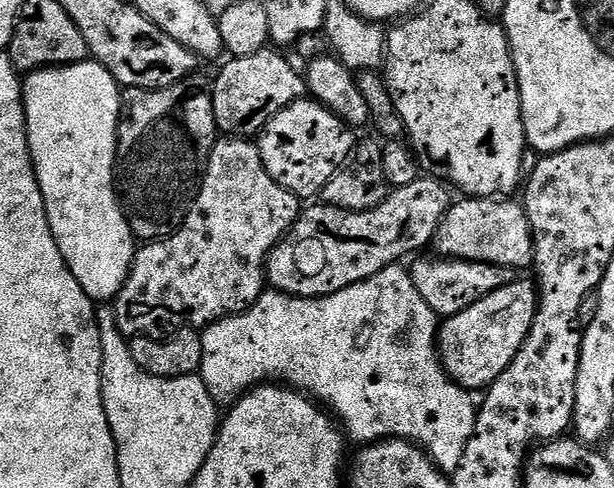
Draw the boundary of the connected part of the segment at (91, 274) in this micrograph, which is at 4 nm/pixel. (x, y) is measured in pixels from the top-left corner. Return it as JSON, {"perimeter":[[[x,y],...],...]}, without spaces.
{"perimeter":[[[73,61],[67,67],[45,67],[23,80],[28,148],[42,189],[50,233],[74,273],[74,281],[97,304],[115,300],[128,280],[138,240],[116,194],[116,130],[120,124],[122,88],[95,61]]]}

